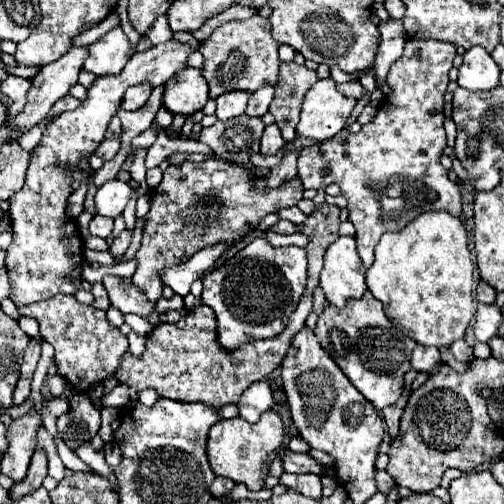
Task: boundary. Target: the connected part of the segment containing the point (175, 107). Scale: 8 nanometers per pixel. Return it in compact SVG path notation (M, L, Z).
M185 67L179 75L175 75L165 83L163 105L171 113L191 115L195 111L201 111L207 101L209 101L209 87L205 77L201 75L201 69Z

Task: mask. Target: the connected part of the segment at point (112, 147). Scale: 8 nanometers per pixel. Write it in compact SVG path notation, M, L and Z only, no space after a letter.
M113 137L113 139L105 139L97 149L95 149L95 155L101 157L103 161L111 161L119 151L119 139Z

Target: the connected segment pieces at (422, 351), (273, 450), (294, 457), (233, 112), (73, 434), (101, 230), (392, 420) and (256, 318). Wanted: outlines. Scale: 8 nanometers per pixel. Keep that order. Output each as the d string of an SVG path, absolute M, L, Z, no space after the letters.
M415 347L411 355L411 367L415 371L431 371L439 363L441 355L437 347Z
M265 411L257 423L247 423L243 417L221 419L209 431L207 455L215 475L227 477L233 483L247 485L249 491L259 491L265 487L265 477L269 475L269 463L279 455L283 445L285 425L275 411Z
M285 451L281 459L283 459L283 467L287 473L315 473L315 475L323 473L323 465L317 463L309 453Z
M229 91L229 93L219 95L219 99L215 99L217 101L217 119L227 121L227 119L233 119L233 117L245 113L249 95L251 95L249 91Z
M75 395L69 401L69 411L57 419L61 439L69 449L81 447L93 439L101 425L101 407L97 407L89 395Z
M99 215L93 217L93 221L89 223L89 235L95 237L109 237L113 231L113 219L103 219Z
M405 391L401 397L399 397L399 403L395 403L395 407L387 407L381 411L381 417L387 425L387 433L391 435L391 439L395 439L399 435L399 419L401 419L401 413L405 409L405 403L409 399L409 391Z
M251 239L233 259L203 277L201 301L215 311L217 341L225 351L233 351L247 341L273 339L297 309L305 291L307 257L301 247L273 247L265 239Z

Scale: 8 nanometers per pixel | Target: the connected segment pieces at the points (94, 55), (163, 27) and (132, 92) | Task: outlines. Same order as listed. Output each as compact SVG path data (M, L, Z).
M115 27L89 47L85 71L95 73L97 77L121 73L131 55L133 55L131 41L127 39L121 27Z
M161 15L159 19L155 19L151 31L147 31L145 35L151 39L153 45L159 45L159 43L165 43L165 41L173 39L173 31L171 31L171 27L167 27L165 15Z
M141 83L141 85L129 87L127 93L125 93L125 97L123 97L121 109L125 109L125 111L137 111L137 109L141 109L147 103L147 99L149 99L151 89L153 87L149 83Z

